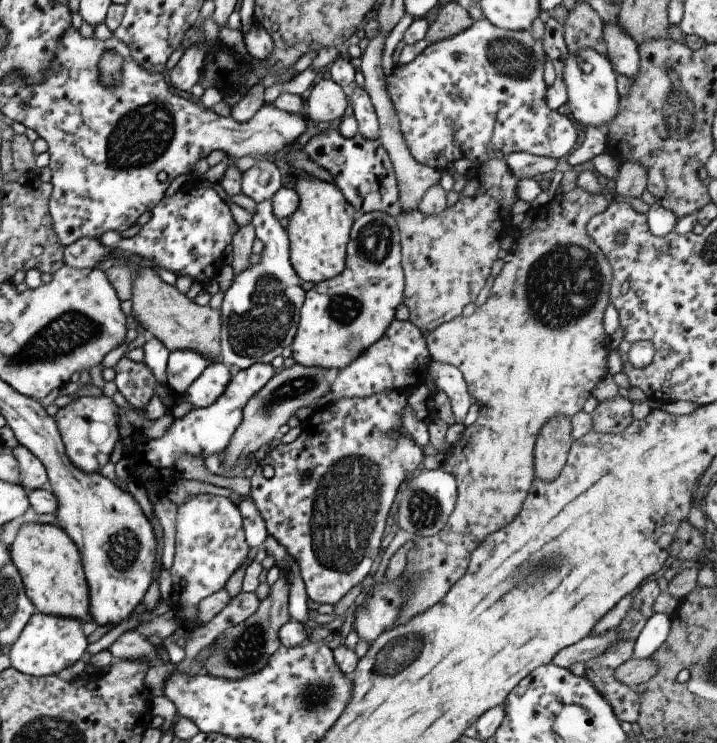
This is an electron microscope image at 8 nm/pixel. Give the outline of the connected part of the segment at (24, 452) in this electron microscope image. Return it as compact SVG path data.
M18 444L10 453L13 454L19 468L19 485L27 491L47 487L45 467L28 448Z

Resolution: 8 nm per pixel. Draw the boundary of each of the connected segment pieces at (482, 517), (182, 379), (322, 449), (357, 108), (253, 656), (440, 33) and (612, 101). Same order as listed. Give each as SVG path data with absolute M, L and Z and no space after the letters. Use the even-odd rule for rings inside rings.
M574 187L572 190L561 193L557 192L554 197L547 201L544 205L539 207L530 208L527 212L527 216L523 218L520 224L512 228L512 243L511 247L506 250L505 256L503 256L503 266L497 276L494 278L493 284L489 289L489 293L485 302L477 307L470 316L463 317L458 316L451 320L440 324L433 329L433 332L428 332L424 335L425 344L429 351L429 356L434 362L441 362L441 364L449 364L449 366L457 367L457 370L461 372L463 380L465 381L468 393L472 396L472 400L478 406L478 417L476 420L465 427L461 436L455 443L449 445L447 452L443 458L443 472L451 474L455 478L456 484L456 501L451 514L443 530L437 532L430 537L417 536L413 541L413 548L410 548L406 552L406 561L404 569L402 571L403 590L401 590L401 608L399 608L399 614L397 614L397 620L393 622L393 627L400 626L409 622L413 616L425 612L427 608L431 608L433 604L437 604L446 592L453 586L455 580L459 580L465 572L466 566L469 562L469 556L477 545L485 538L489 536L491 532L499 530L499 528L505 528L515 516L523 504L523 499L528 493L529 487L534 480L533 474L533 449L534 444L541 430L541 426L553 418L553 416L573 416L576 412L581 411L583 402L592 396L595 385L606 375L605 362L607 361L607 354L610 351L610 338L605 334L602 325L602 314L605 307L609 302L609 284L611 284L611 268L609 268L609 262L607 258L601 254L601 250L593 244L593 240L587 236L586 224L594 214L599 214L607 208L607 200L599 194L589 194L582 188Z
M177 349L168 352L165 370L166 384L177 394L183 394L187 386L205 370L209 363L201 354L191 350Z
M401 390L327 402L300 421L299 436L293 442L276 444L256 463L248 493L253 506L261 514L268 534L293 556L306 595L317 604L333 607L353 586L367 579L380 546L385 544L381 536L397 488L421 467L424 456L421 449L401 428L401 410L407 405L406 393ZM391 432L397 433L397 437L390 438ZM263 466L271 466L273 476L265 478L261 473Z
M356 84L350 94L349 103L352 108L352 116L357 122L358 133L365 140L378 140L377 117L363 86L359 87Z
M279 570L279 578L269 587L267 598L258 601L257 608L242 623L219 634L219 638L215 638L209 646L205 646L193 656L192 665L197 662L202 663L199 674L238 681L261 670L267 664L269 656L279 648L280 642L277 636L279 628L291 620L287 610L288 590L289 582L285 574Z
M452 1L441 7L435 19L429 23L424 40L433 44L438 40L451 38L463 30L467 30L473 20L467 14L462 1Z
M581 48L577 54L569 54L563 62L563 84L567 93L567 106L573 118L581 126L595 126L604 128L607 122L612 122L617 114L618 92L616 89L616 72L608 58L591 50Z

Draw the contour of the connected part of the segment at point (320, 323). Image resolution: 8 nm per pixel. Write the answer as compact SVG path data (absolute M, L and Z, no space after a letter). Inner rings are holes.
M384 212L356 215L349 231L343 270L304 292L295 336L288 346L295 364L341 370L375 344L394 319L404 287L395 217Z

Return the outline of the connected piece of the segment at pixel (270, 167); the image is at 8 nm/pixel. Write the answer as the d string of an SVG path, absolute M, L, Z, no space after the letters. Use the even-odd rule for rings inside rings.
M259 160L241 173L240 192L259 204L269 200L282 187L281 178L277 166L271 160Z

